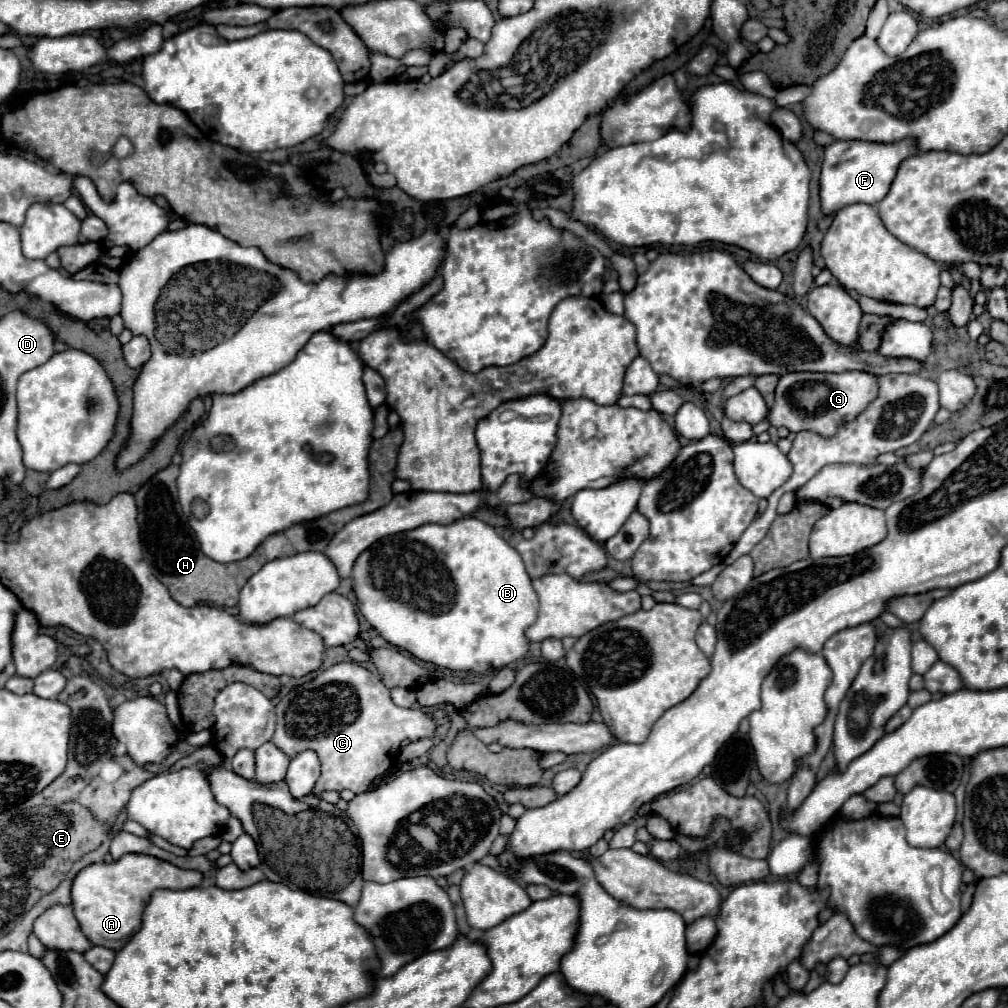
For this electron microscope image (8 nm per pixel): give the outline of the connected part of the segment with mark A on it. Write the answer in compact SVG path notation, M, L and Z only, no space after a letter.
M126 854L118 862L110 864L98 862L90 864L90 868L84 868L74 878L72 908L76 920L80 922L82 932L86 932L92 944L110 950L120 950L142 928L142 912L154 890L158 888L186 890L186 888L196 888L202 882L204 876L196 870L182 870L154 856Z

